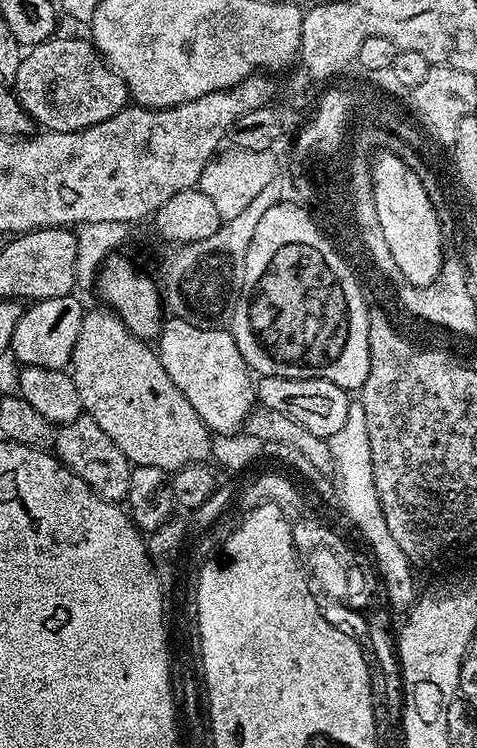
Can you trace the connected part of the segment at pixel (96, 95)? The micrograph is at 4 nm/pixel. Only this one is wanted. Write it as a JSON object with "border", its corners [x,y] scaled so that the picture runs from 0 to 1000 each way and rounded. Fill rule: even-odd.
{"border":[[[126,45],[86,59],[65,60],[42,76],[29,122],[59,155],[86,172],[103,176],[180,174],[205,163],[222,163],[222,158],[239,158],[239,152],[270,143],[273,130],[260,106],[220,83],[216,75],[182,52],[176,53],[140,53]]]}

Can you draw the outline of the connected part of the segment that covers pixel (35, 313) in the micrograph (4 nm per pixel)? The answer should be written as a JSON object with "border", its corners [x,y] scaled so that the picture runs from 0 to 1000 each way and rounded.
{"border":[[[157,394],[103,401],[78,401],[50,413],[38,436],[29,436],[23,475],[34,475],[36,488],[96,489],[140,493],[151,484],[155,457],[164,457],[164,441],[172,441],[178,408],[159,402]]]}

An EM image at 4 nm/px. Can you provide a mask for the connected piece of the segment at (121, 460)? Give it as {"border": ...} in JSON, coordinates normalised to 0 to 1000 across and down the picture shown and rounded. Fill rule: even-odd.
{"border":[[[182,553],[166,556],[155,564],[128,567],[117,574],[117,596],[113,608],[128,620],[136,620],[149,631],[164,634],[172,644],[180,644],[218,668],[260,671],[268,667],[273,655],[273,634],[279,620],[268,616],[264,607],[231,591],[229,583]]]}

